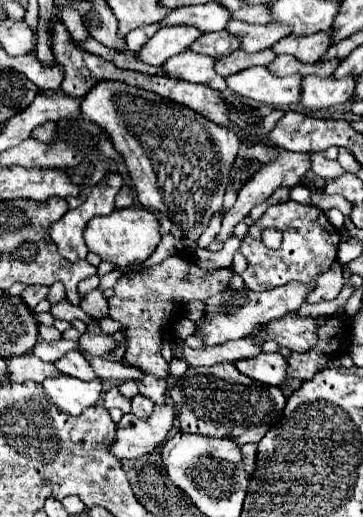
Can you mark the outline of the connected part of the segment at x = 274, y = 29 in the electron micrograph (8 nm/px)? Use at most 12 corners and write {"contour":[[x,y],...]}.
{"contour":[[245,24],[225,28],[241,50],[261,52],[289,34],[283,24]]}

